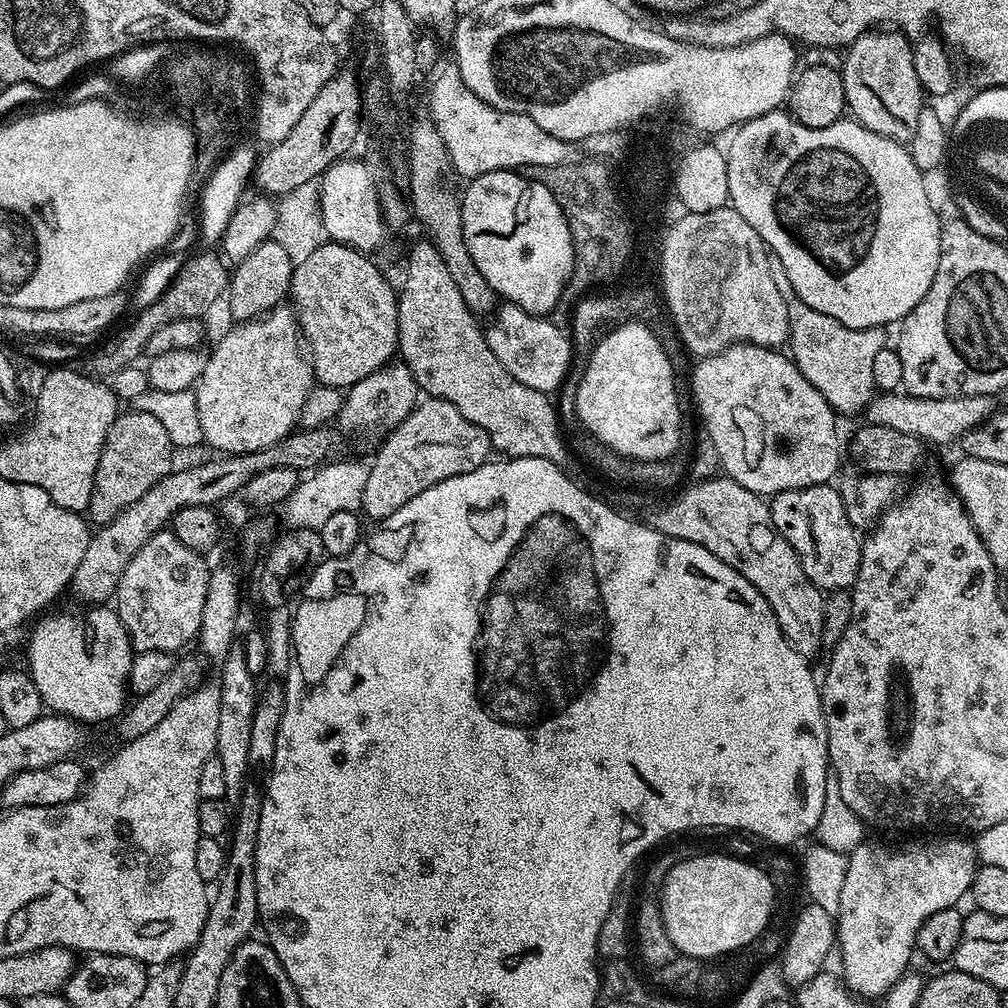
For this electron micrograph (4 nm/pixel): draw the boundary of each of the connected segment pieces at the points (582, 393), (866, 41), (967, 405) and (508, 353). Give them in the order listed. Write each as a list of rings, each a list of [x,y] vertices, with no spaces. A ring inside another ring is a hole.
[[[633,318],[600,340],[578,386],[576,419],[585,430],[595,435],[597,442],[605,444],[619,456],[630,460],[666,460],[678,452],[676,439],[680,436],[680,428],[676,425],[676,414],[680,410],[680,402],[676,399],[676,380],[668,369],[672,360],[664,353],[659,338],[640,323],[644,322]]]
[[[873,30],[864,32],[853,44],[848,45],[843,53],[842,75],[844,77],[844,102],[847,111],[862,126],[874,130],[883,136],[889,136],[891,140],[896,137],[912,136],[918,123],[919,112],[926,108],[926,92],[921,87],[914,70],[914,58],[912,57],[913,45],[909,37],[903,32],[895,30]]]
[[[880,394],[866,409],[867,423],[890,426],[890,430],[902,430],[902,434],[917,436],[932,444],[952,444],[963,441],[964,435],[974,430],[987,416],[997,411],[997,397],[990,396],[909,396],[907,394]]]
[[[504,302],[495,309],[492,325],[484,328],[484,337],[498,362],[526,386],[539,392],[555,393],[564,383],[572,362],[569,333],[543,316],[531,316],[526,310]]]

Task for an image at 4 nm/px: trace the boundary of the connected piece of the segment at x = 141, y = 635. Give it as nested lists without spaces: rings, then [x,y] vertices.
[[[161,530],[159,532],[156,532],[154,534],[154,538],[150,538],[150,542],[146,542],[146,546],[142,546],[142,550],[138,550],[138,554],[134,554],[134,558],[130,558],[130,566],[126,566],[126,570],[122,570],[122,578],[120,579],[120,581],[118,582],[118,586],[116,587],[116,595],[114,597],[114,610],[115,612],[117,612],[117,614],[119,614],[120,621],[124,623],[124,628],[125,630],[128,631],[128,636],[132,640],[133,649],[135,649],[137,653],[167,652],[169,654],[176,654],[176,653],[179,653],[181,650],[184,650],[184,649],[179,650],[179,648],[186,647],[187,644],[191,642],[191,640],[193,643],[193,641],[195,641],[197,637],[199,637],[200,627],[202,626],[202,608],[206,606],[206,592],[208,590],[208,578],[210,575],[210,564],[207,564],[207,562],[204,560],[207,560],[207,559],[205,559],[205,557],[201,555],[201,553],[195,552],[194,550],[189,550],[187,546],[182,546],[182,542],[178,542],[178,538],[174,538],[174,534],[171,532],[171,530]]]

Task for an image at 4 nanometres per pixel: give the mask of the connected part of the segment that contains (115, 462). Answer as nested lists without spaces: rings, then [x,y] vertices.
[[[121,411],[106,434],[106,442],[98,458],[98,470],[94,474],[94,494],[90,494],[90,506],[87,510],[91,523],[96,526],[109,524],[118,514],[122,514],[122,510],[138,502],[138,498],[142,498],[152,486],[169,476],[174,471],[172,452],[174,445],[170,442],[170,434],[166,434],[166,426],[162,426],[162,422],[154,418],[154,414]]]

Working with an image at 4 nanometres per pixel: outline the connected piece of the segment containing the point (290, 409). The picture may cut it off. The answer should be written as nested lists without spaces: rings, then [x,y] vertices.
[[[281,306],[272,309],[266,316],[261,316],[258,320],[237,323],[236,328],[232,328],[216,344],[216,349],[211,349],[206,370],[202,370],[200,381],[196,383],[194,389],[196,401],[198,402],[198,420],[200,422],[200,432],[203,443],[209,444],[212,448],[217,448],[220,454],[239,454],[241,452],[253,452],[259,448],[269,448],[274,446],[282,438],[286,438],[300,423],[300,415],[308,401],[308,395],[314,387],[314,373],[312,371],[312,361],[306,355],[305,345],[302,343],[302,333],[300,328],[292,328],[292,323],[296,321],[296,313],[291,307]]]

